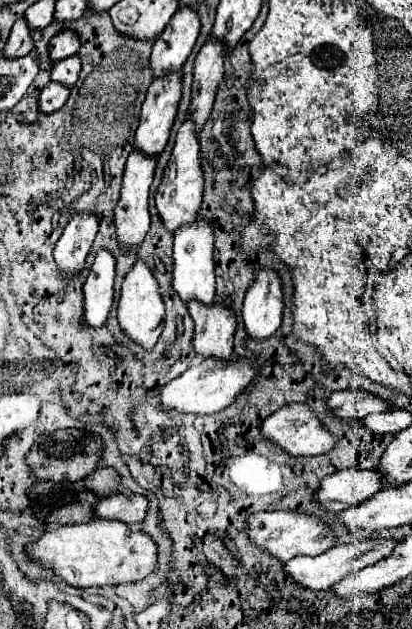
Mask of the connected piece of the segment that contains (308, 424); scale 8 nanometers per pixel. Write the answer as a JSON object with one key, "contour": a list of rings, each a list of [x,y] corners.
{"contour":[[[291,402],[289,406],[279,408],[275,414],[271,414],[263,426],[261,426],[265,438],[279,444],[285,452],[293,456],[317,456],[333,450],[337,446],[337,438],[323,426],[321,418],[315,414],[315,410],[309,404],[303,402]]]}

